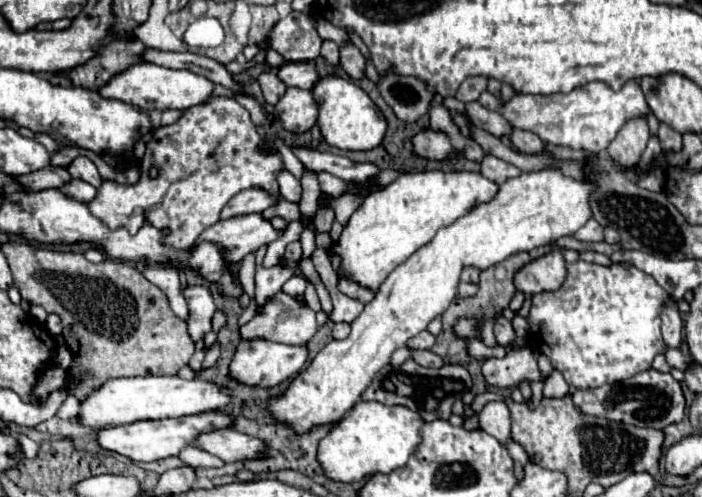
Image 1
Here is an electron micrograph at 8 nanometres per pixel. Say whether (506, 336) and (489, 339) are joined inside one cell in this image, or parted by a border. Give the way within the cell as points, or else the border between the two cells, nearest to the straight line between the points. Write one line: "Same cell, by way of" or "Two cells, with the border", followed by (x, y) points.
Two cells, with the border (498, 345), (499, 343), (497, 341), (497, 338), (495, 337), (494, 332), (495, 321), (497, 321), (497, 317), (503, 316)

